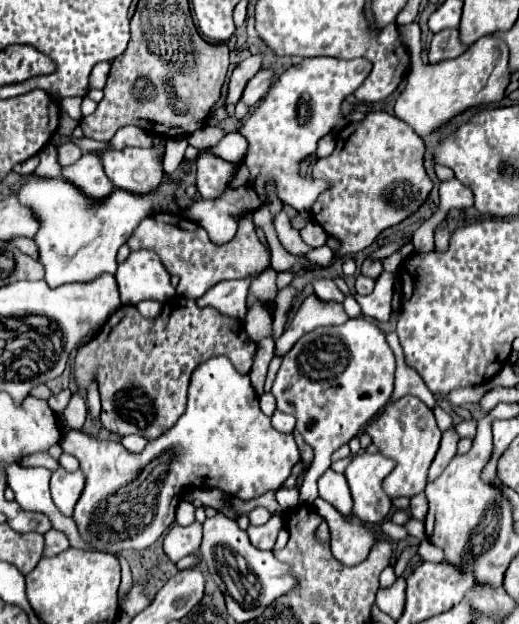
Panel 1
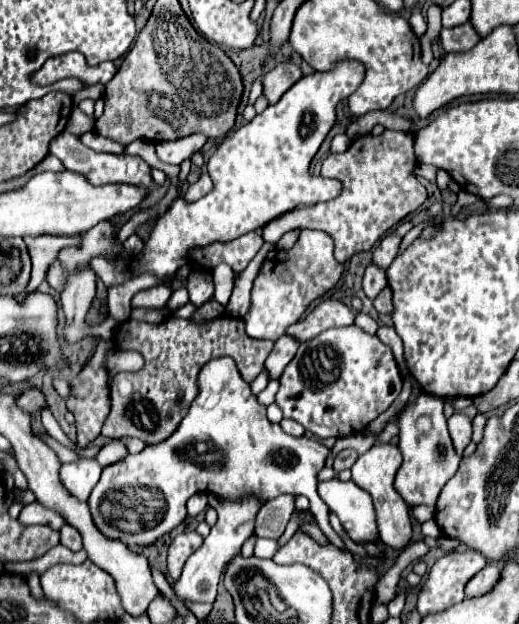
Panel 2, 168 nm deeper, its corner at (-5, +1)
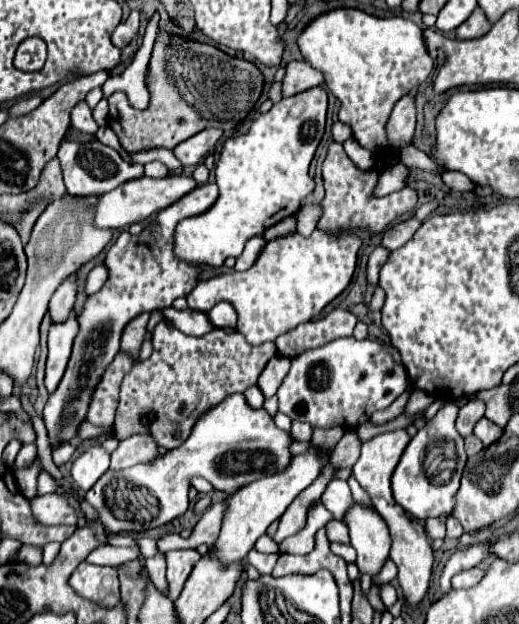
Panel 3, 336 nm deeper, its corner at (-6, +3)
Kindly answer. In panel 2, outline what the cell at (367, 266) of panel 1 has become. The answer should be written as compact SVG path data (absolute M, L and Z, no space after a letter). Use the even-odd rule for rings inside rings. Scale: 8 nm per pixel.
M387 235L379 241L379 245L373 249L373 263L379 267L379 269L387 269L391 265L391 261L397 257L397 249L399 249L399 243L401 243L401 237L397 235Z

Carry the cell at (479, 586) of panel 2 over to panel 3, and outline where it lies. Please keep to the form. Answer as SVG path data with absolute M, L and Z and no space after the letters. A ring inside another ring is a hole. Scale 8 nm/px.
M480 567L466 569L460 575L454 575L452 577L452 589L468 589L468 587L474 587L476 583L480 583L482 577L484 577L484 569L480 569Z

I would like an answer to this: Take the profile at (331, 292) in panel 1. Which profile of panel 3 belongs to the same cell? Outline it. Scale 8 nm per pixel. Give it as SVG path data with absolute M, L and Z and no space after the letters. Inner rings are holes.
M334 309L322 319L308 321L304 325L298 325L296 329L280 335L276 343L276 351L280 357L294 359L300 353L308 349L316 349L320 345L326 345L328 341L350 337L356 325L356 317L350 311Z

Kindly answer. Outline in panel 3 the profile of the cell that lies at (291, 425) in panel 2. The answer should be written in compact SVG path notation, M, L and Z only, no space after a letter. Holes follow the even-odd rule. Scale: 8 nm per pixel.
M292 421L292 435L296 441L310 441L312 439L312 427L302 421Z

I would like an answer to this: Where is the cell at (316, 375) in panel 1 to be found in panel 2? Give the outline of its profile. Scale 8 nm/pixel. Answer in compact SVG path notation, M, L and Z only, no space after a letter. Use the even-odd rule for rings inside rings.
M357 325L327 329L315 339L301 343L297 355L285 367L279 381L281 387L275 403L281 407L283 415L299 421L307 431L311 431L317 437L335 437L335 439L361 433L375 417L379 417L397 399L403 383L391 349L383 345L375 335L365 333Z

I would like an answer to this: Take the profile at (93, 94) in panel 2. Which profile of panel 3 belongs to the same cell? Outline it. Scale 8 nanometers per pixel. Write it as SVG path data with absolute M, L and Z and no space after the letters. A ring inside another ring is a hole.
M154 15L150 19L150 23L146 27L144 43L138 49L138 53L134 55L134 59L128 65L128 69L124 69L120 75L118 73L110 75L108 81L102 85L106 97L112 95L114 91L124 91L134 109L148 109L150 95L148 95L148 89L144 85L144 71L146 71L148 61L150 61L150 53L152 53L152 47L154 47L156 31L158 31L158 15Z

